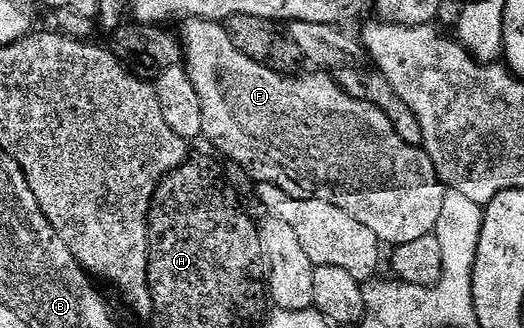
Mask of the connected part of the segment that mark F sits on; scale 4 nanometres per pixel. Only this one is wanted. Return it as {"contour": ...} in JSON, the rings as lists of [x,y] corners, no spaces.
{"contour":[[[185,18],[183,23],[184,28],[179,28],[178,31],[178,38],[184,48],[182,63],[188,72],[190,81],[194,81],[194,89],[198,89],[198,101],[202,101],[203,138],[209,139],[225,155],[223,157],[225,160],[242,165],[252,174],[253,179],[261,183],[273,183],[278,189],[284,190],[297,201],[317,199],[318,201],[326,201],[335,207],[341,207],[343,211],[348,211],[351,215],[355,215],[358,221],[362,221],[362,225],[366,225],[366,229],[370,229],[370,233],[374,233],[380,238],[381,244],[397,247],[398,245],[406,245],[406,241],[415,241],[418,237],[426,237],[435,232],[438,217],[442,217],[446,188],[440,182],[438,173],[434,169],[434,161],[430,161],[430,157],[425,153],[423,147],[406,145],[406,141],[402,141],[402,137],[398,137],[390,117],[386,117],[386,113],[382,113],[382,109],[370,105],[365,99],[350,97],[350,93],[342,90],[339,82],[331,74],[295,75],[281,73],[258,65],[258,61],[250,61],[250,57],[246,57],[246,53],[242,53],[234,45],[234,41],[228,35],[227,26],[221,25],[219,22],[210,19]]]}

